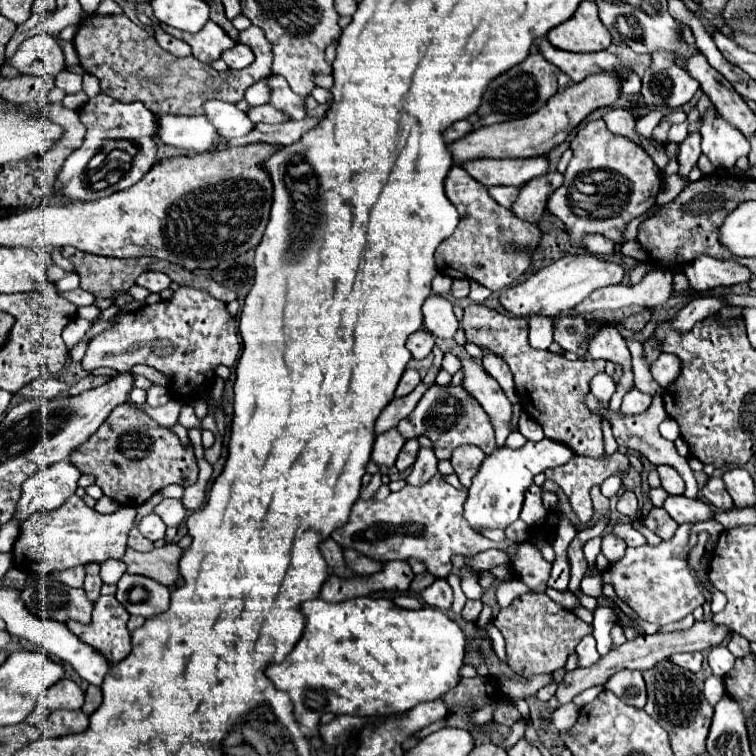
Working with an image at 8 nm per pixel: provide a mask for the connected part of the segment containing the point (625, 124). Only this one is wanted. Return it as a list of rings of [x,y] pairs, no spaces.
[[[612,109],[612,111],[608,111],[602,119],[606,121],[606,125],[608,125],[608,129],[610,129],[612,133],[630,137],[630,139],[634,139],[638,145],[644,145],[644,141],[652,141],[652,139],[646,139],[646,137],[642,137],[642,135],[636,133],[634,117],[632,117],[626,109]]]

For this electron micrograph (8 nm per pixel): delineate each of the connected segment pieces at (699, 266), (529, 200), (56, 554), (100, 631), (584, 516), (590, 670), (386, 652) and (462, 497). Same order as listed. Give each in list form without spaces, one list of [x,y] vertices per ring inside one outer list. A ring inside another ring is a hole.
[[[700,255],[692,263],[688,263],[684,267],[684,273],[690,279],[690,289],[698,293],[706,293],[716,287],[730,287],[730,285],[746,283],[752,277],[748,267],[736,261],[714,259],[710,255]]]
[[[548,173],[544,177],[532,179],[530,183],[526,183],[516,199],[516,203],[512,205],[512,213],[518,219],[524,219],[528,223],[536,223],[540,225],[542,215],[546,211],[546,201],[550,191],[558,189],[564,181],[564,175],[561,173]]]
[[[72,495],[62,507],[48,513],[36,513],[22,523],[20,535],[12,549],[14,565],[37,575],[49,575],[86,563],[120,559],[126,551],[126,539],[128,531],[134,527],[134,517],[134,507],[120,507],[116,513],[100,515],[78,495]]]
[[[100,595],[94,603],[92,623],[82,625],[76,621],[68,621],[68,629],[114,665],[130,653],[130,633],[126,629],[128,617],[130,615],[114,595]]]
[[[614,453],[606,459],[590,459],[590,457],[576,457],[570,463],[564,463],[556,469],[548,469],[546,477],[556,481],[570,499],[572,509],[580,517],[582,523],[592,519],[592,501],[590,501],[590,487],[602,485],[614,473],[626,475],[628,471],[628,457],[624,453]]]
[[[712,621],[694,623],[690,629],[684,629],[684,631],[654,633],[654,635],[646,635],[646,637],[640,635],[638,639],[632,639],[632,641],[626,641],[624,645],[620,645],[620,647],[614,647],[596,665],[586,667],[586,669],[574,669],[574,671],[566,673],[554,695],[556,695],[556,699],[558,699],[560,705],[566,705],[578,693],[582,693],[584,689],[594,687],[594,685],[600,685],[600,683],[606,683],[616,671],[622,671],[622,669],[638,669],[638,671],[652,669],[656,663],[660,663],[662,659],[668,659],[674,653],[680,653],[680,651],[704,651],[708,647],[720,645],[720,643],[724,643],[724,639],[728,639],[728,635],[732,635],[732,631],[728,631],[728,627],[720,627],[720,625],[712,623]]]
[[[356,597],[356,599],[350,599],[350,601],[342,601],[342,603],[324,603],[322,599],[312,599],[312,601],[306,601],[302,605],[302,613],[306,617],[306,627],[304,627],[304,633],[302,633],[300,641],[296,643],[294,651],[280,665],[272,665],[272,667],[266,669],[266,677],[274,683],[276,689],[282,689],[282,691],[286,691],[290,695],[290,699],[294,701],[294,715],[296,715],[296,719],[300,721],[300,725],[308,727],[310,731],[314,731],[318,727],[318,721],[320,721],[320,717],[324,713],[334,713],[334,715],[360,715],[360,717],[386,715],[386,713],[404,713],[404,711],[410,711],[412,707],[416,707],[418,703],[440,699],[448,689],[456,687],[458,681],[460,681],[458,669],[462,667],[466,633],[462,631],[462,627],[456,621],[452,621],[440,609],[424,607],[420,611],[408,611],[408,609],[400,609],[390,599]]]
[[[438,473],[434,475],[428,483],[424,483],[422,487],[412,487],[406,485],[402,487],[398,493],[390,493],[386,499],[376,501],[376,499],[358,499],[350,511],[350,519],[344,527],[336,529],[332,533],[332,539],[336,543],[340,543],[344,549],[356,549],[372,559],[378,561],[394,561],[394,559],[410,559],[416,557],[420,561],[424,561],[426,569],[436,575],[436,577],[446,577],[452,571],[452,557],[454,555],[464,555],[464,557],[474,557],[480,551],[492,549],[496,543],[488,541],[484,537],[480,537],[476,531],[472,531],[472,527],[468,527],[467,521],[462,517],[462,507],[466,501],[466,491],[454,489],[450,483],[444,481],[444,477]]]

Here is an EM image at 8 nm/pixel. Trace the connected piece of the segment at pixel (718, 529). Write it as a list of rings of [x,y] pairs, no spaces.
[[[713,518],[709,521],[695,523],[691,529],[691,534],[698,534],[702,531],[708,532],[711,536],[718,537],[724,531],[724,527]]]

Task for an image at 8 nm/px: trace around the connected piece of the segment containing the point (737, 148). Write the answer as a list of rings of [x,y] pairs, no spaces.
[[[706,115],[700,129],[702,135],[702,153],[720,169],[730,169],[734,163],[748,155],[748,139],[728,121]]]

